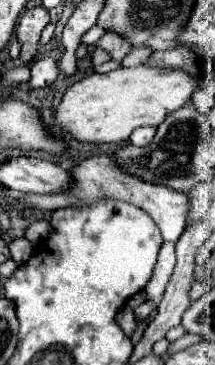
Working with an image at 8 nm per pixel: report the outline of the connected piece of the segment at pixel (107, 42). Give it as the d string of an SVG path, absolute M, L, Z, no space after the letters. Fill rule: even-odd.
M106 32L94 46L108 52L110 58L116 62L122 62L122 58L132 50L132 46L120 34L114 34L114 32Z

